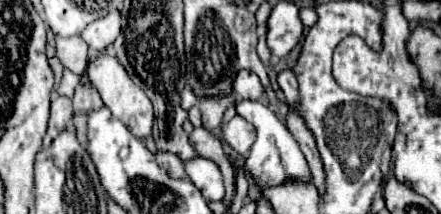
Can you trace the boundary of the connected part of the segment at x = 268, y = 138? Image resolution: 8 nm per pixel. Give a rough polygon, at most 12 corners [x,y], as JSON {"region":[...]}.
{"region":[[262,101],[236,113],[258,131],[246,171],[258,187],[310,181],[288,127]]}

